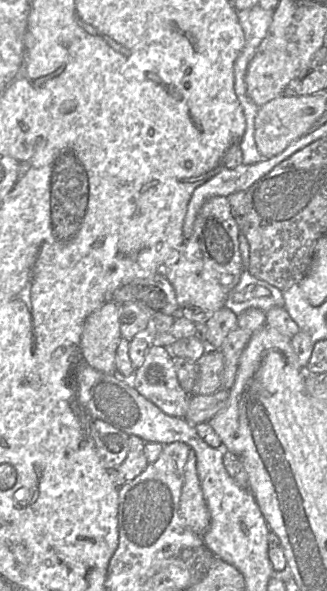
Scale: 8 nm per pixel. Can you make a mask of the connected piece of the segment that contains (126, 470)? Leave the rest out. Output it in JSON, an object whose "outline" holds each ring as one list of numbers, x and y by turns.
{"outline":[[129,436,129,447,124,462,117,468,109,470,110,477,118,488,134,480,148,465,144,452,145,441,137,436]]}

